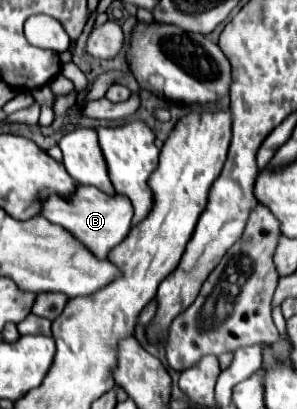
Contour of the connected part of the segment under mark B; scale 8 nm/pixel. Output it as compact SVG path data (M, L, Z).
M78 184L76 190L68 196L52 194L50 198L46 198L40 216L50 220L52 224L60 224L62 228L66 228L78 242L82 242L88 250L92 250L92 254L96 254L96 258L106 258L108 252L114 246L118 246L130 232L132 204L128 198L124 198L120 194L108 196L94 186Z

